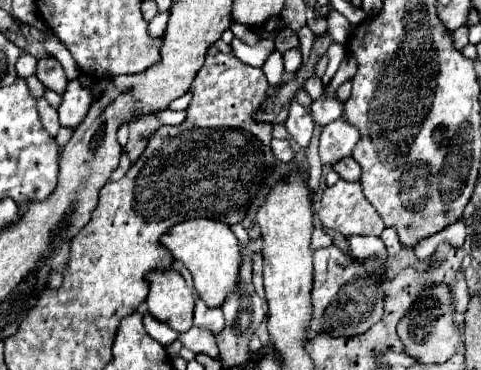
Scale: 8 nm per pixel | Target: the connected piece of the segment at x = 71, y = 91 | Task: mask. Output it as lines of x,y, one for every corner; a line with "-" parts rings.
79,78
69,80
67,90
65,90
65,94
63,94
63,102
61,102
61,106
57,108
57,112
59,112
59,122
61,122
63,126
69,126
69,128
79,126
79,124
85,120
85,116
87,116
91,104
93,104
93,96
91,96
91,92
81,84
81,80
79,80

